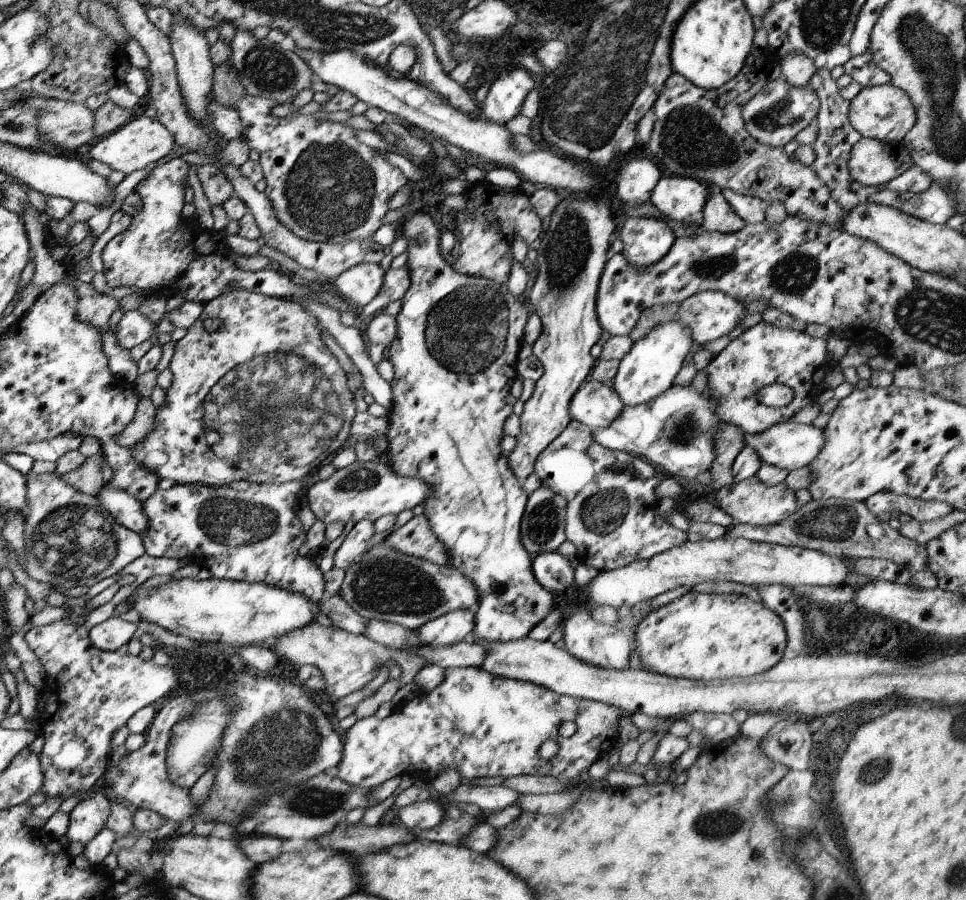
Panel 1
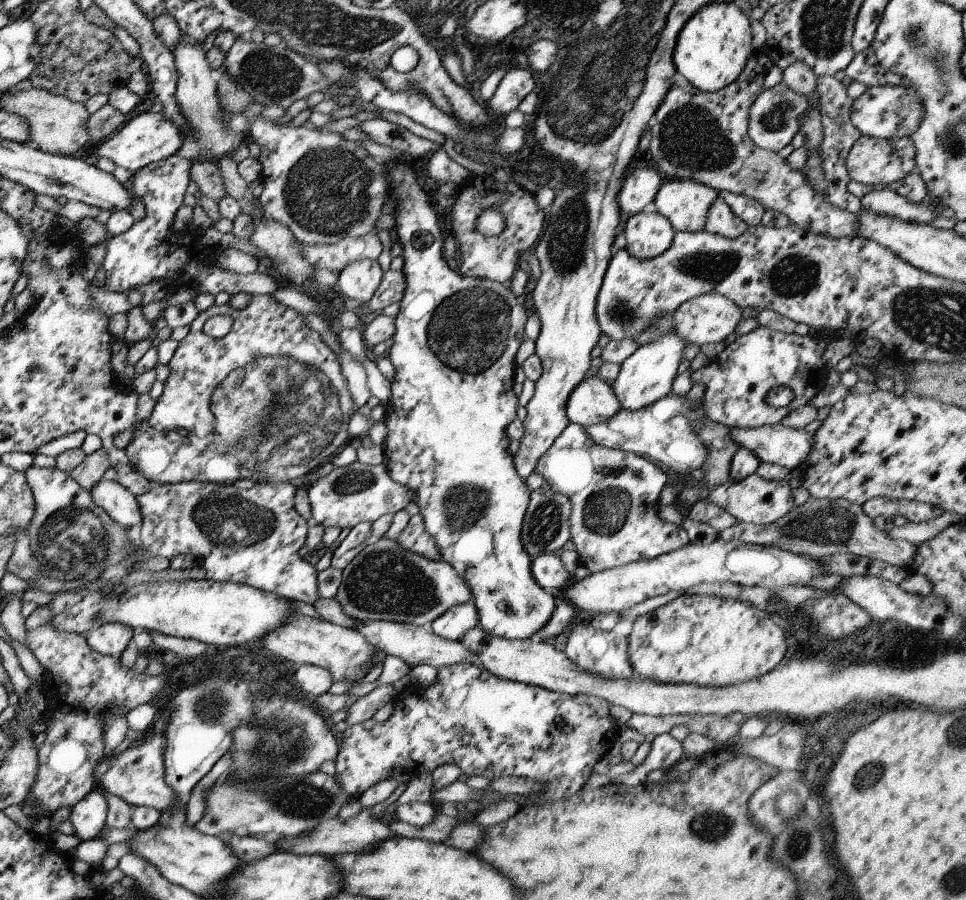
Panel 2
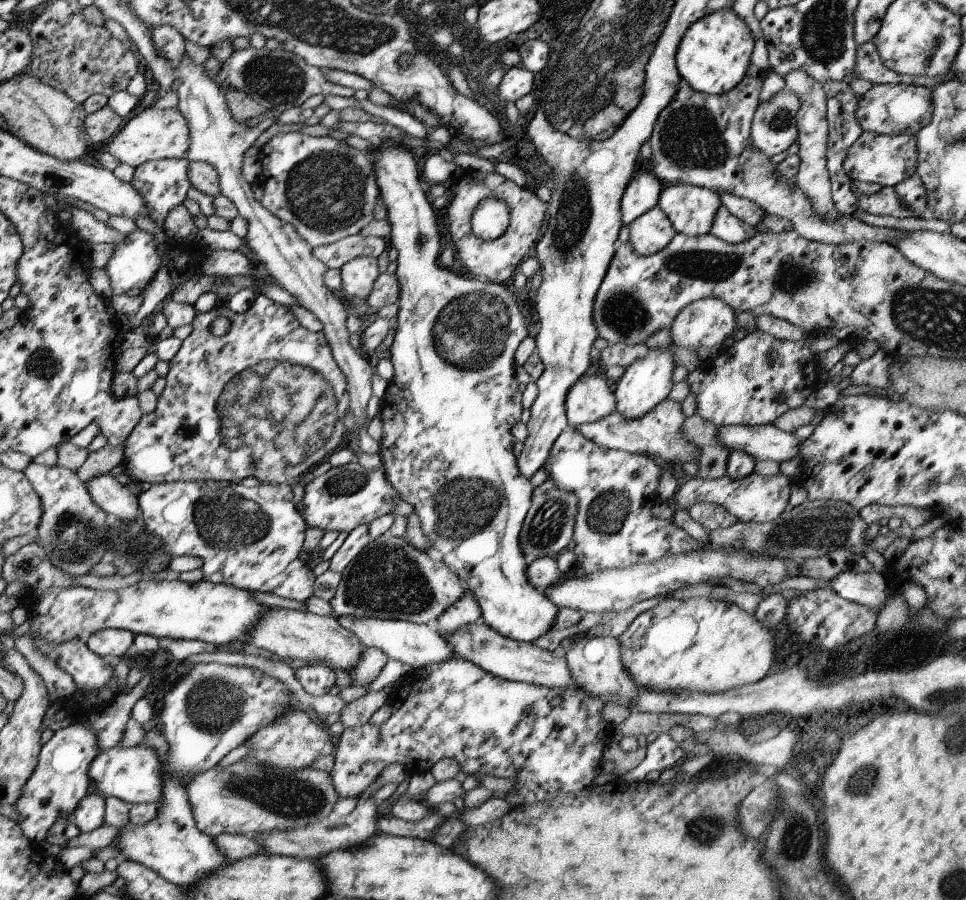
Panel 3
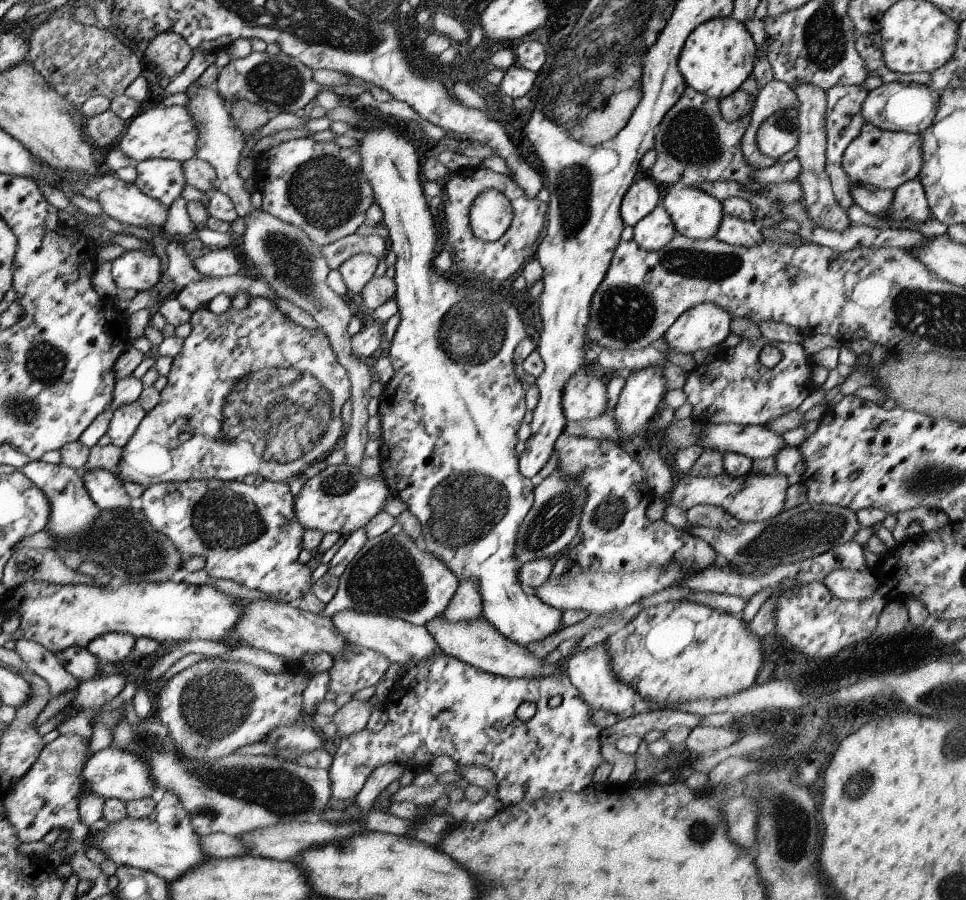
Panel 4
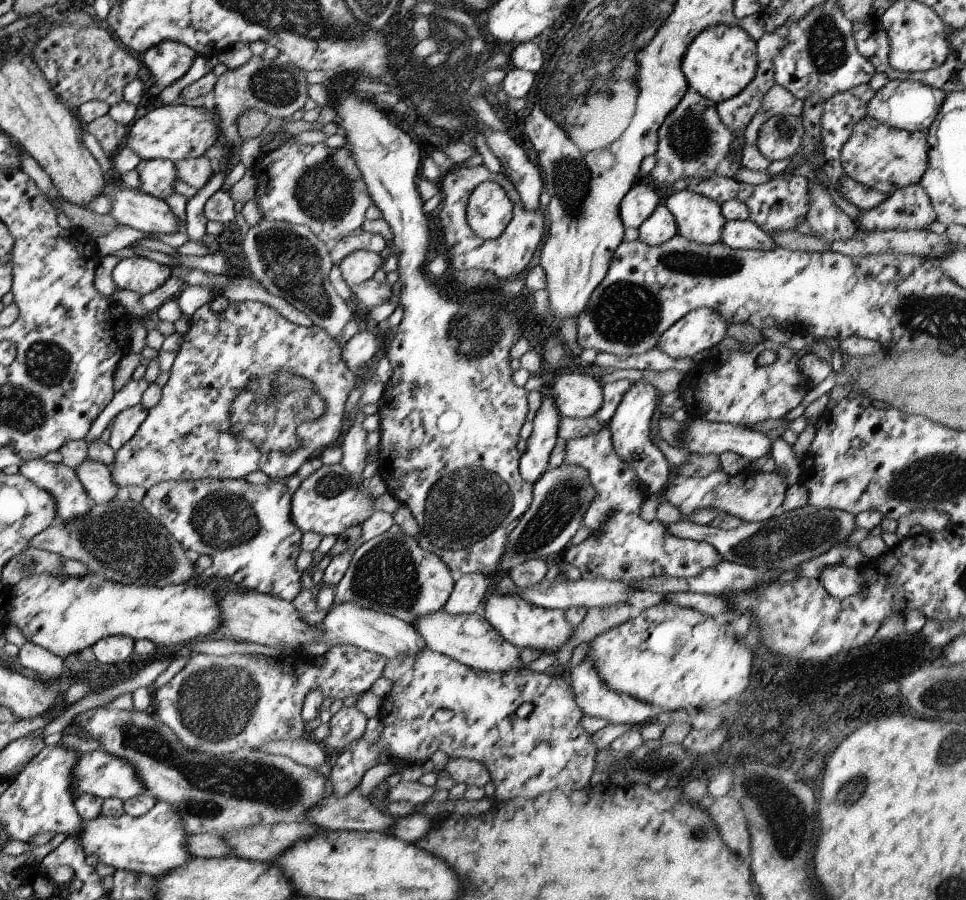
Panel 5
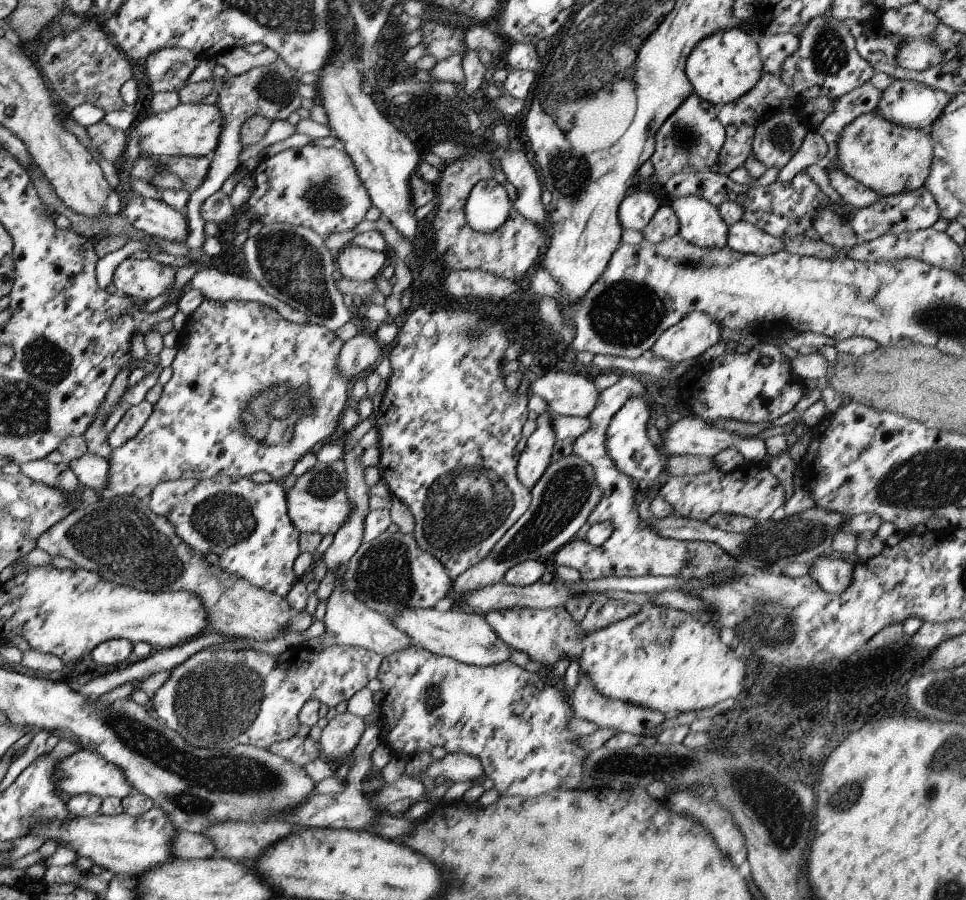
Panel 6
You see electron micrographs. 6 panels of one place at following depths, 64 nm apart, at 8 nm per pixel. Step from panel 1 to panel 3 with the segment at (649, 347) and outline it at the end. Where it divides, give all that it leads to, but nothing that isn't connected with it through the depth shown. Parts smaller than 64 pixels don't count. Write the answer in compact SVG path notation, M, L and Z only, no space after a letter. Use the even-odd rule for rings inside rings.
M671 342L667 348L663 350L649 350L643 358L633 360L623 376L617 380L613 394L615 394L615 412L619 412L619 416L625 416L627 420L637 420L641 416L645 416L651 408L655 408L659 402L663 402L669 396L669 390L673 386L671 376L673 370L677 368L673 364L673 354L677 352L677 346Z

